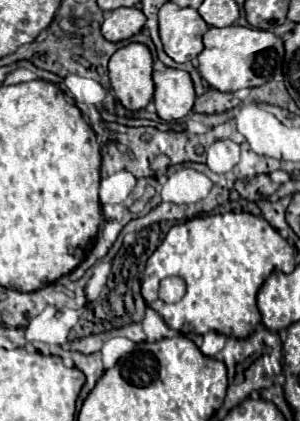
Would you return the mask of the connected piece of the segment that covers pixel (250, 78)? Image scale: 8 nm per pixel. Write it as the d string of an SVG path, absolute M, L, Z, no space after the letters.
M230 25L224 29L210 27L204 35L204 51L198 55L198 71L212 89L232 93L244 87L268 83L284 63L284 43L270 31Z

